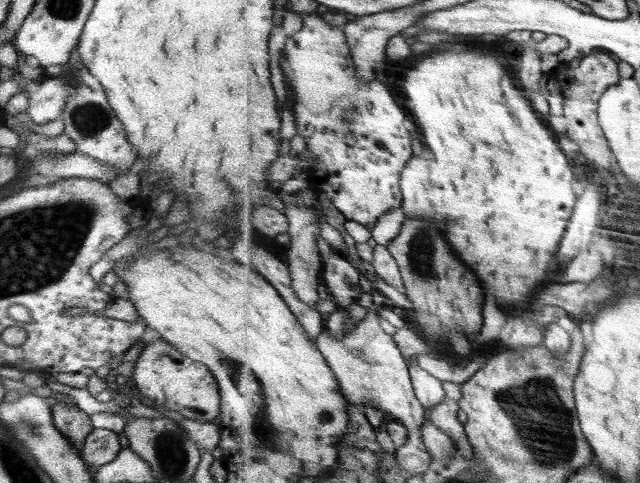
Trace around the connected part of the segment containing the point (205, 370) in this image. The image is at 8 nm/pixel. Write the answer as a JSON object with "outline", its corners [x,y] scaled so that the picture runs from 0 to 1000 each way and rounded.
{"outline":[[[256,704],[225,710],[213,747],[208,783],[227,830],[231,828],[248,845],[272,849],[292,867],[314,874],[328,874],[344,857],[339,787],[328,764],[320,754],[288,737]]]}

